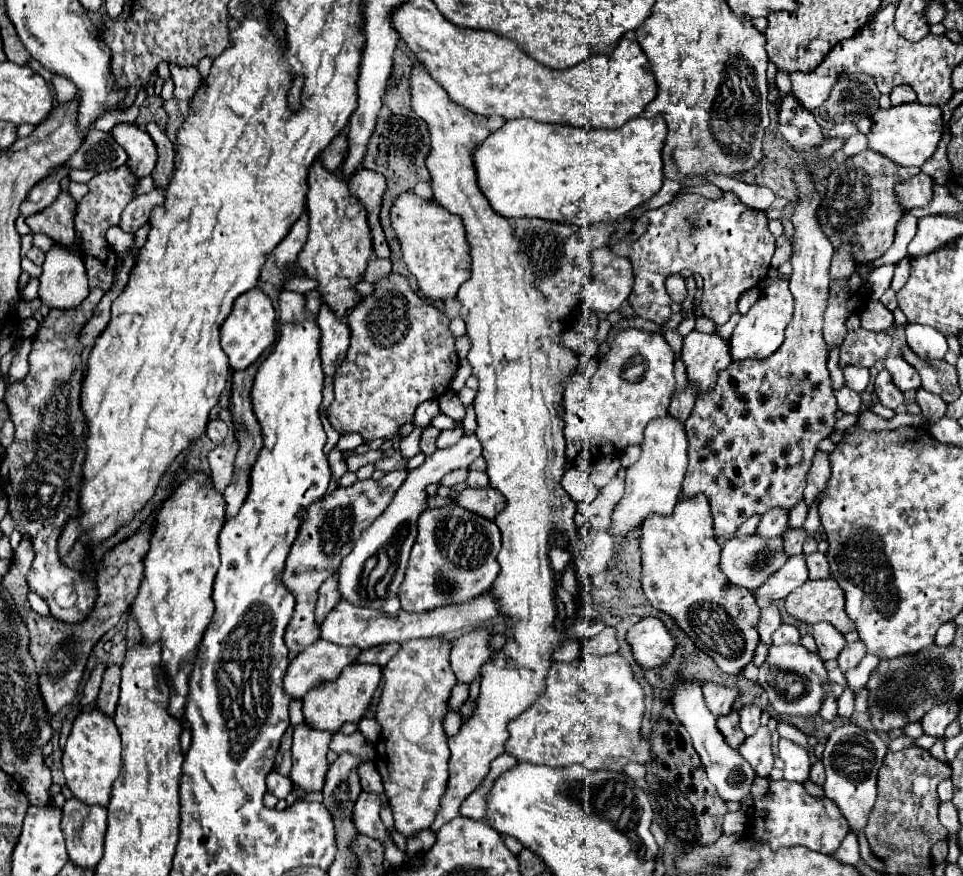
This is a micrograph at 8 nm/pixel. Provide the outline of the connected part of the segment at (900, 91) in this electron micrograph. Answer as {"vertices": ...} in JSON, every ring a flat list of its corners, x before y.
{"vertices":[[899,85,891,91,891,105,903,105,903,103,913,103,917,101,917,95,909,85]]}

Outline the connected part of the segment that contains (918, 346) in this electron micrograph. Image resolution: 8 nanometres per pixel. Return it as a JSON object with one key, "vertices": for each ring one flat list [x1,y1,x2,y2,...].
{"vertices":[[907,325,905,327,907,345,923,359,943,359,947,353,947,341,945,335,941,335,933,327,925,325]]}

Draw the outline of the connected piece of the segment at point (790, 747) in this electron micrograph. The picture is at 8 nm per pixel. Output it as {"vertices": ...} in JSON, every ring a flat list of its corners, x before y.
{"vertices":[[781,739,779,741,779,757,785,761,785,773,783,779,785,781,797,781,797,783,805,783,809,779,809,753,807,749,799,747,793,741]]}

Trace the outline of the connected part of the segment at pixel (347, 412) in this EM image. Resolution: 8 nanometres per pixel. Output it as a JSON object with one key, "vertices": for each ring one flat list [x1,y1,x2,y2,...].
{"vertices":[[393,273,375,285,375,293,365,297,349,317,351,347,335,373,335,401,327,407,327,419,337,433,359,433,365,443,397,435,401,425,411,423,417,405,447,393,459,367,455,337,449,331,449,319,427,299,413,293,403,275]]}

